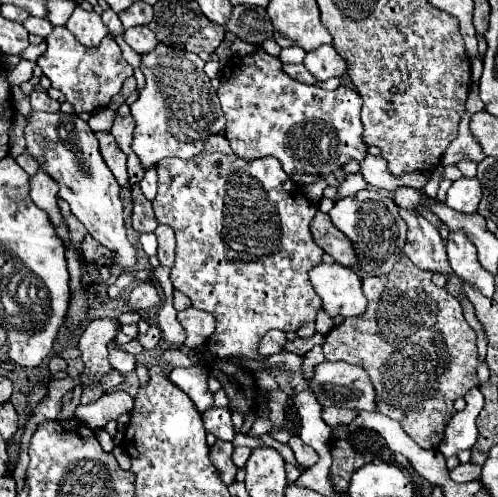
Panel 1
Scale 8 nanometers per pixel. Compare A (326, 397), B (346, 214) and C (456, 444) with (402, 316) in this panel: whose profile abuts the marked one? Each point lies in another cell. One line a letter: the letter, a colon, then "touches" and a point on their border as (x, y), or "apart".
A: touches (364, 370)
B: touches (390, 269)
C: touches (445, 430)

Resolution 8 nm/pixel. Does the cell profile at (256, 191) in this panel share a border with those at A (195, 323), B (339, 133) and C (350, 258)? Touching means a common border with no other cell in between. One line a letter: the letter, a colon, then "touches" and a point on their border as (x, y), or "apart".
A: touches (211, 315)
B: touches (257, 158)
C: touches (311, 234)

